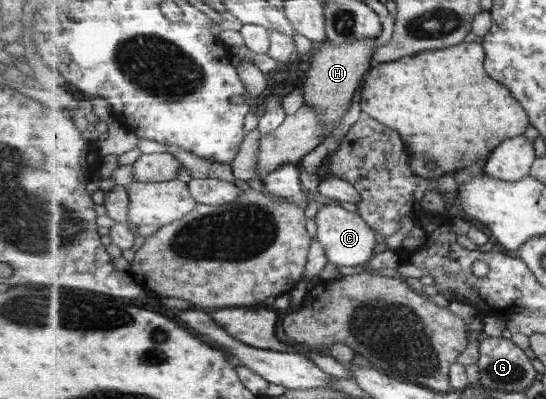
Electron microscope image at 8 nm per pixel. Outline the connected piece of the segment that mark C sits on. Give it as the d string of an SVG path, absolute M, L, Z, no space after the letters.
M333 203L320 208L314 218L317 224L315 239L322 245L327 261L339 265L346 271L354 271L367 264L369 259L375 255L377 231L357 211L352 213L339 205L333 205Z

